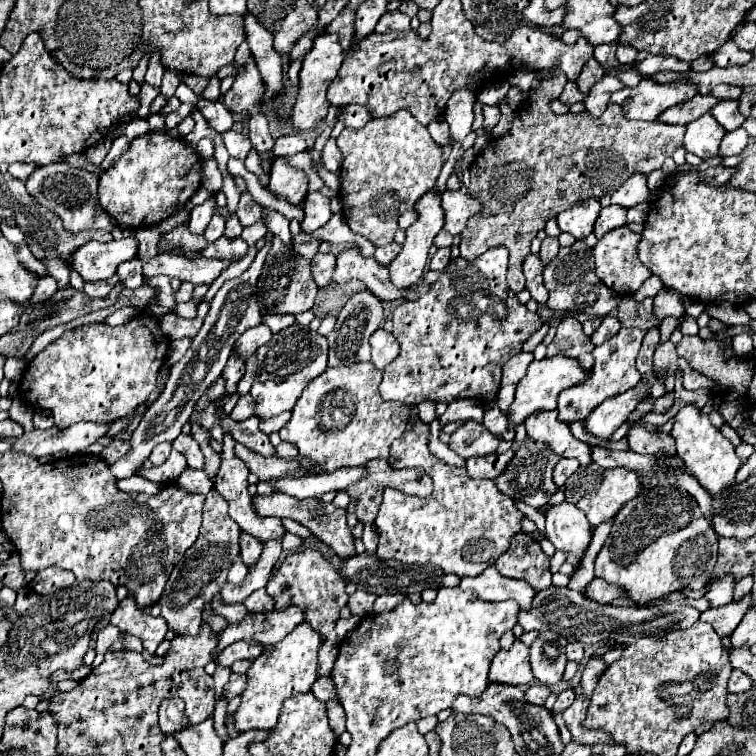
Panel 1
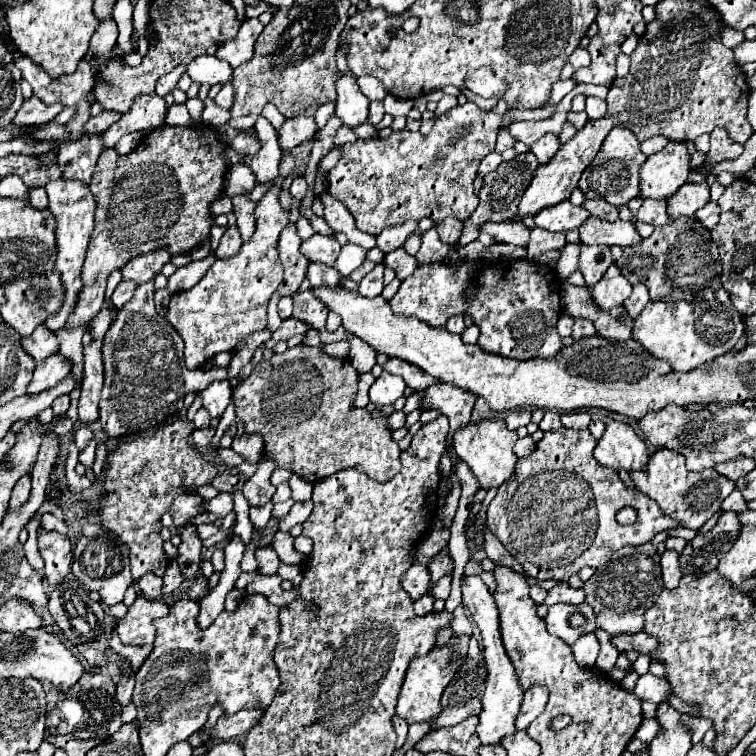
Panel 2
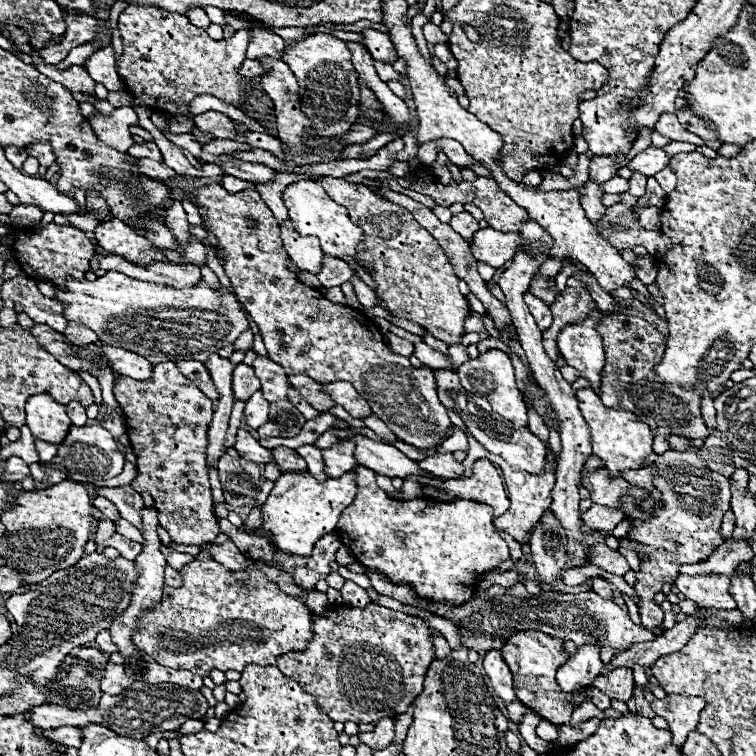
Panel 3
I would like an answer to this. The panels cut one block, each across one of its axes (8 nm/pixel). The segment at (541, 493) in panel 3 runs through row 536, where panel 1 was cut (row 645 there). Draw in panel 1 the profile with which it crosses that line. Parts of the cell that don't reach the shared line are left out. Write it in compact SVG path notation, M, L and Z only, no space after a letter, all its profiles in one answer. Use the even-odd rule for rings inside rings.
M520 640L514 642L510 650L500 650L490 664L490 682L510 684L510 686L528 686L534 682L534 674L528 662L528 646Z

